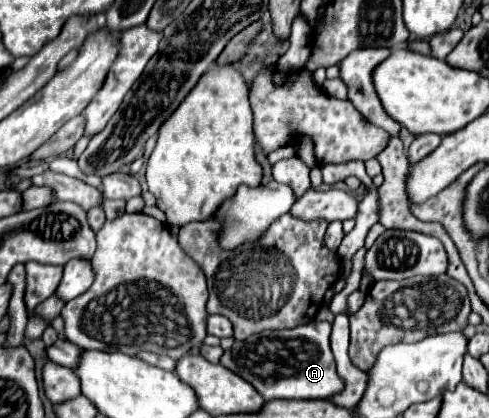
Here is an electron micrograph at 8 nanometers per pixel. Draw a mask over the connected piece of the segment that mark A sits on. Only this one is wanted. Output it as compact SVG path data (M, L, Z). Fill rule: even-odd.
M311 321L295 329L257 333L245 341L235 341L219 359L223 367L249 381L265 401L273 399L327 399L343 389L337 377L333 353L329 349L329 321Z

